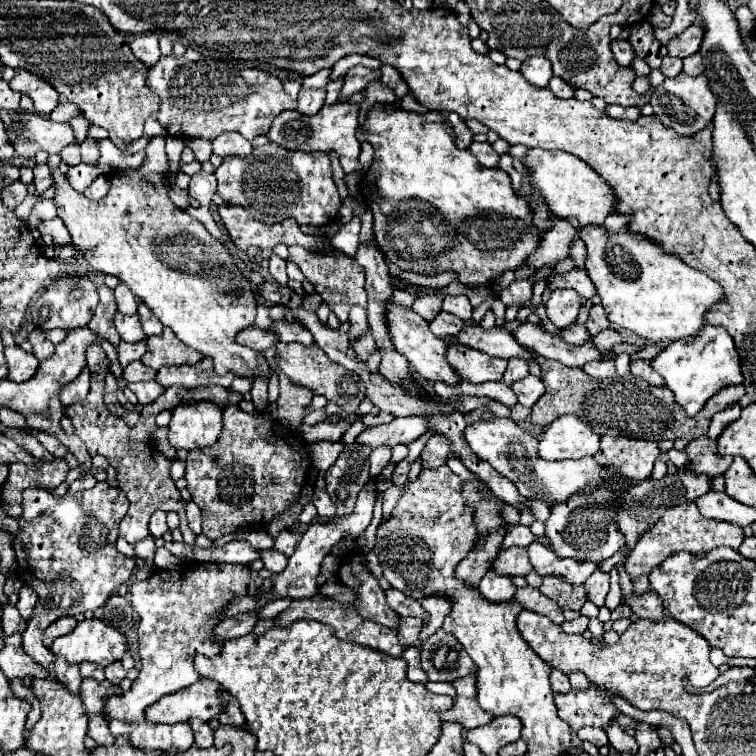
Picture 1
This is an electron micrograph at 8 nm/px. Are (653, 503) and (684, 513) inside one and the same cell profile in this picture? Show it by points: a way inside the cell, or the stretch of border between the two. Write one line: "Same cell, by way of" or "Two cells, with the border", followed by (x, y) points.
Two cells, with the border (628, 552), (634, 548), (636, 541), (639, 541), (639, 538), (657, 522), (660, 515), (663, 515), (667, 508), (695, 501)

